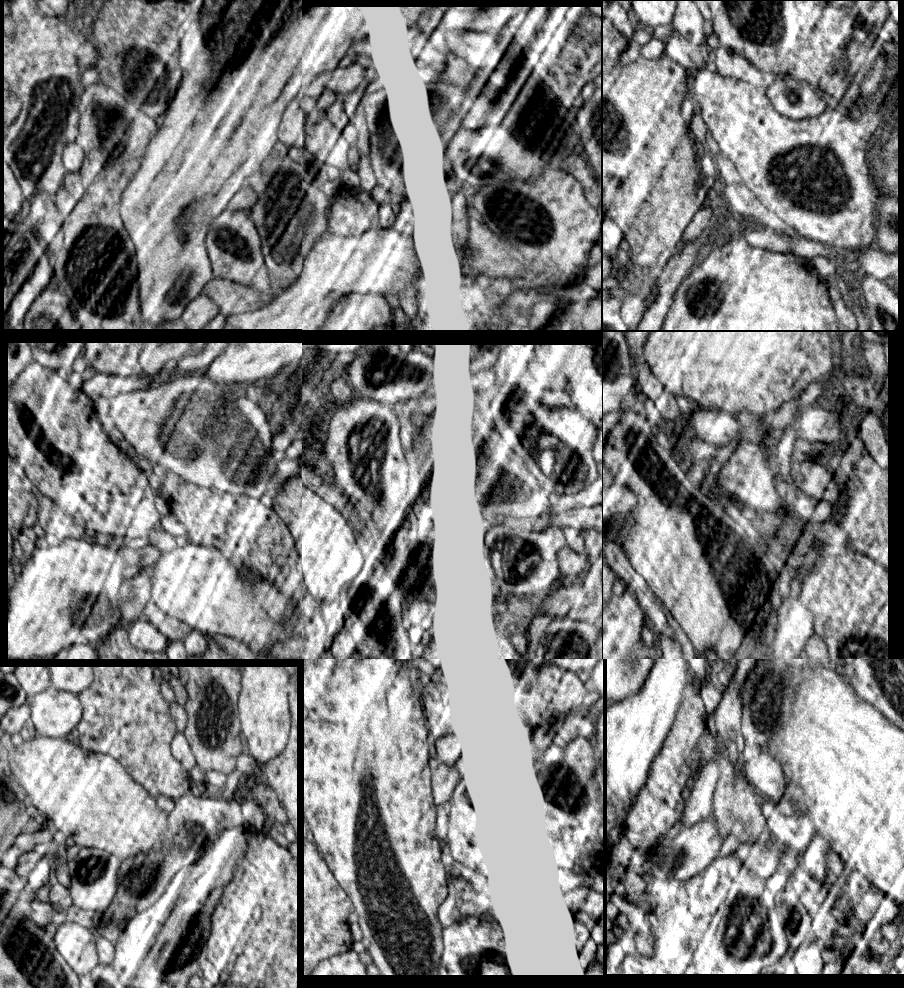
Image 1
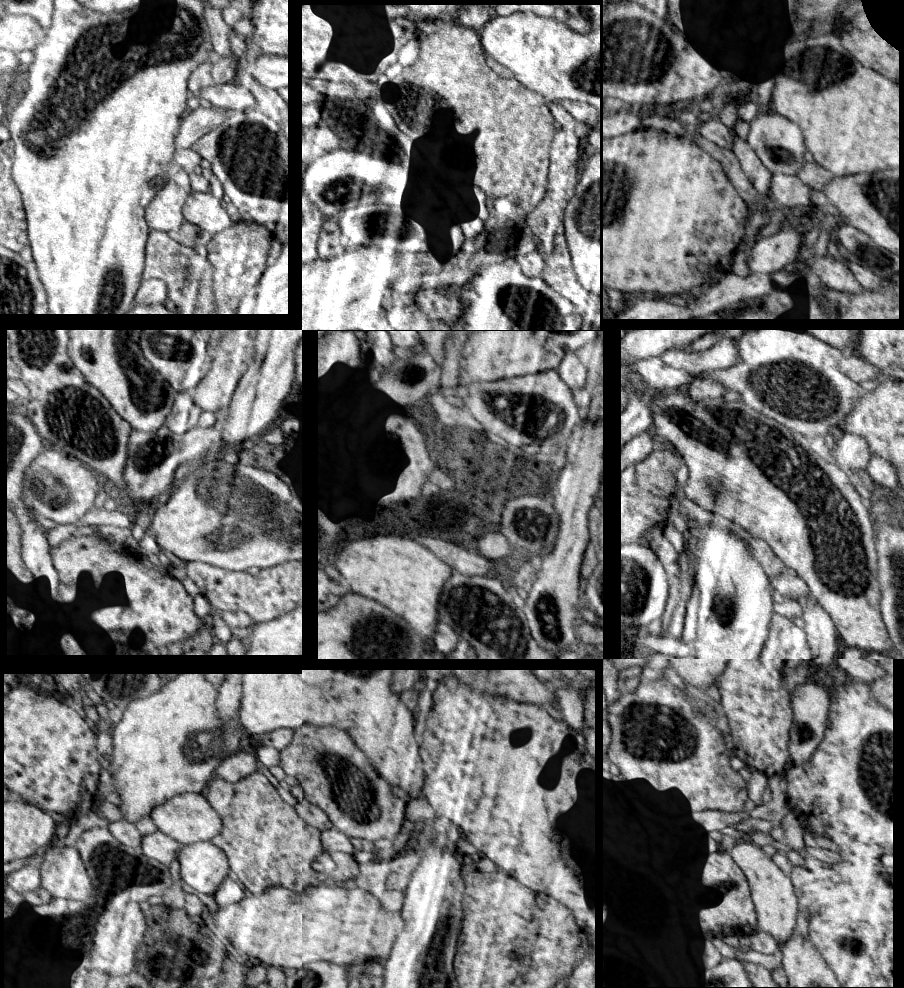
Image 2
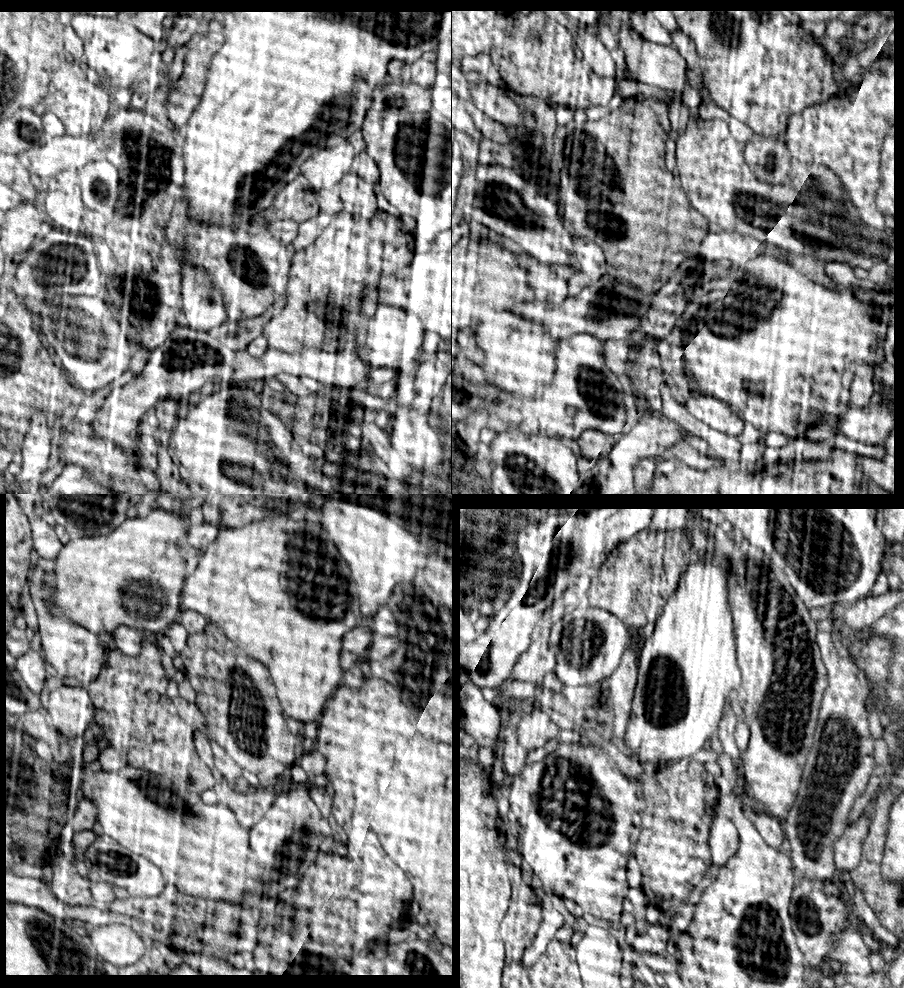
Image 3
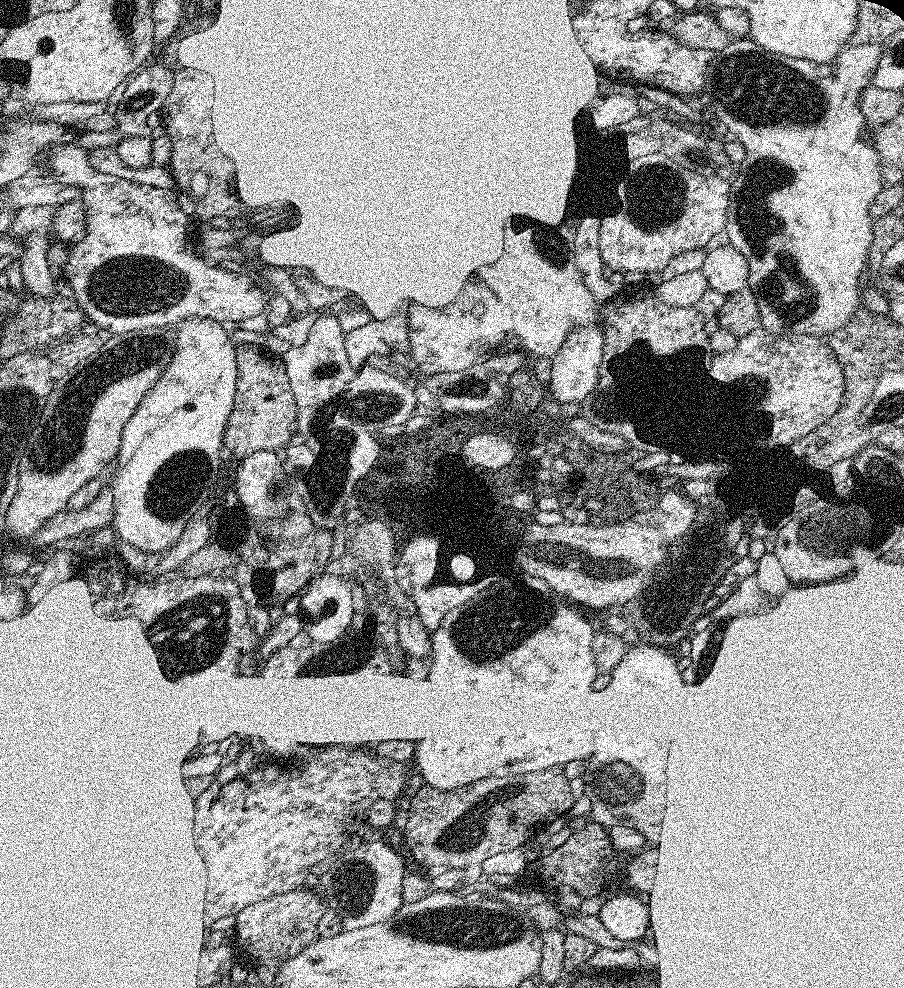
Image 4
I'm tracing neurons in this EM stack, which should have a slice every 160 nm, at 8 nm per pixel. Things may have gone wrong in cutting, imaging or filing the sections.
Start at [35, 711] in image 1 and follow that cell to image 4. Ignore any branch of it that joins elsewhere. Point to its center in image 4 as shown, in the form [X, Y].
[628, 915]

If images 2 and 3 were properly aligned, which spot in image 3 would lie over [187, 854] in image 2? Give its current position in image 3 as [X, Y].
[56, 688]

